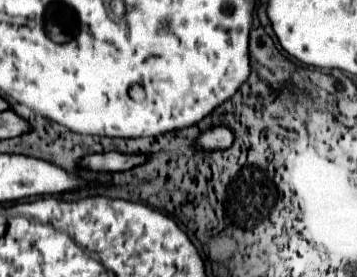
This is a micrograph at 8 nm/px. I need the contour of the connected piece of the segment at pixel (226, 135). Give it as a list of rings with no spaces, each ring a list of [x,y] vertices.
[[[219,127],[219,129],[209,129],[203,133],[203,137],[199,137],[199,145],[203,149],[225,149],[233,143],[233,133],[227,127]]]

